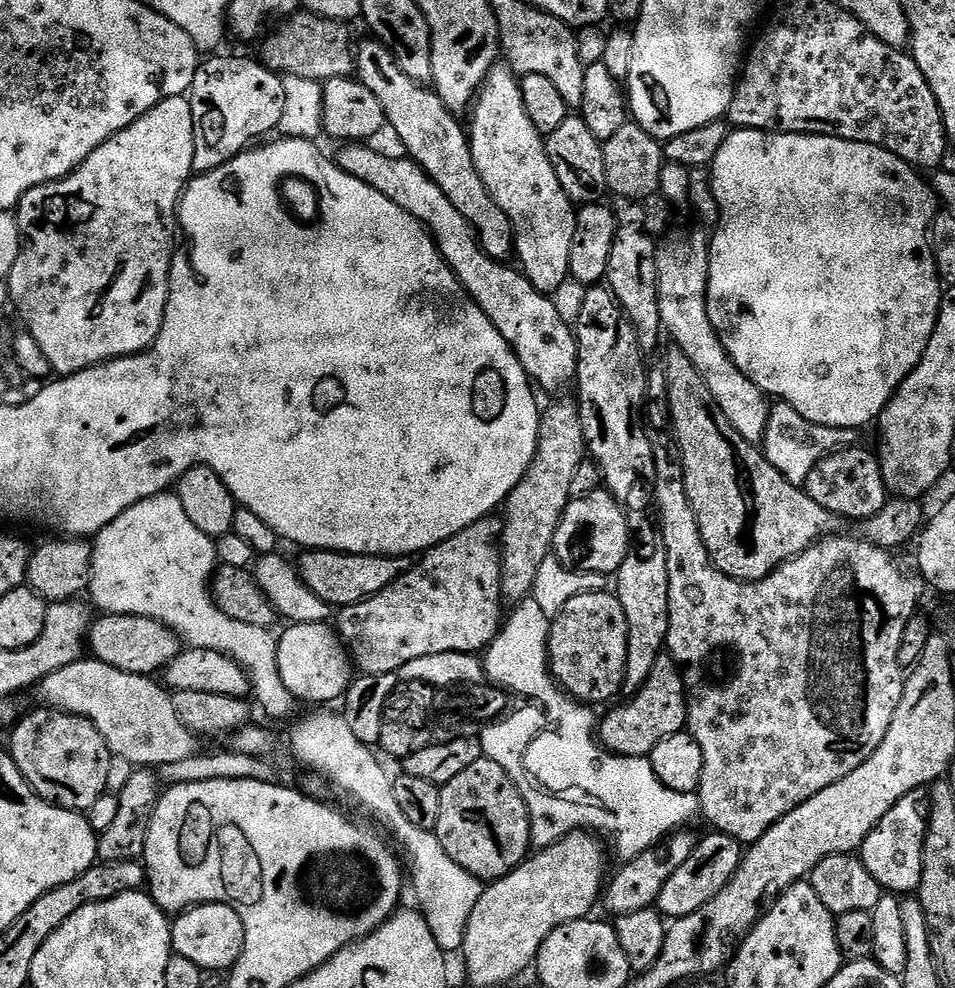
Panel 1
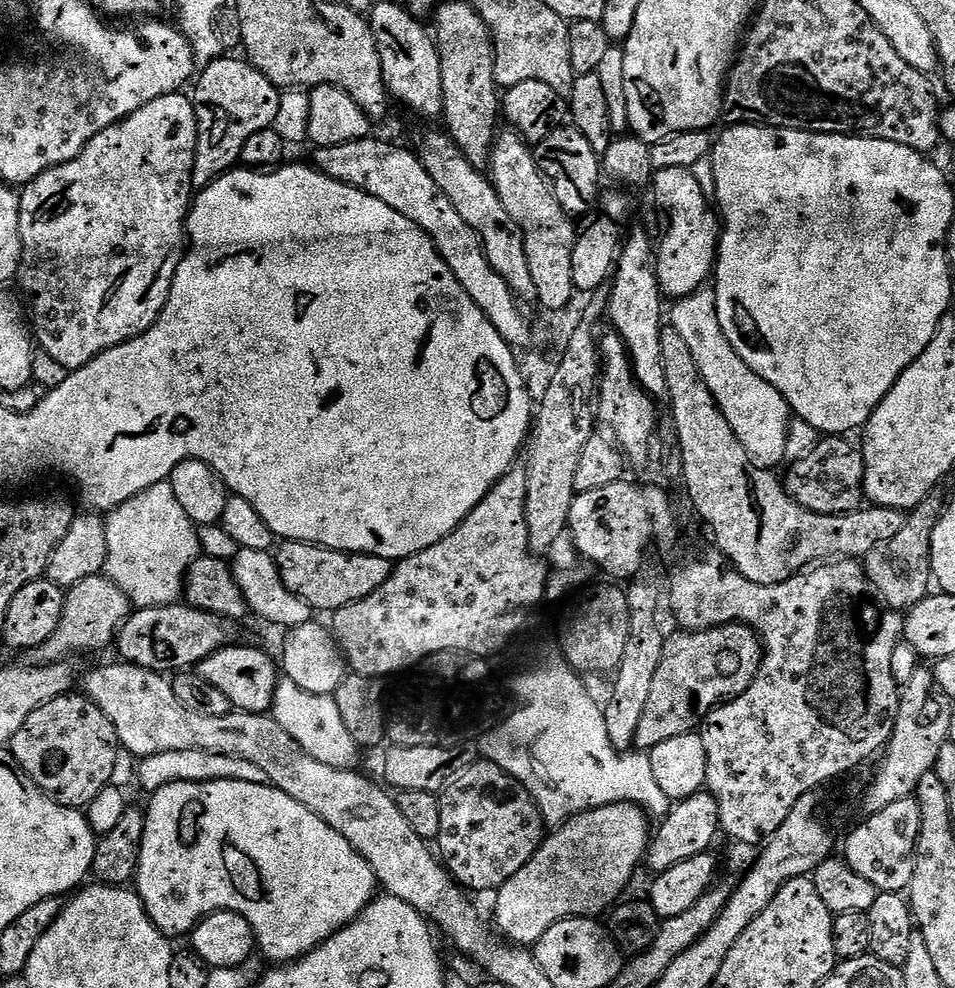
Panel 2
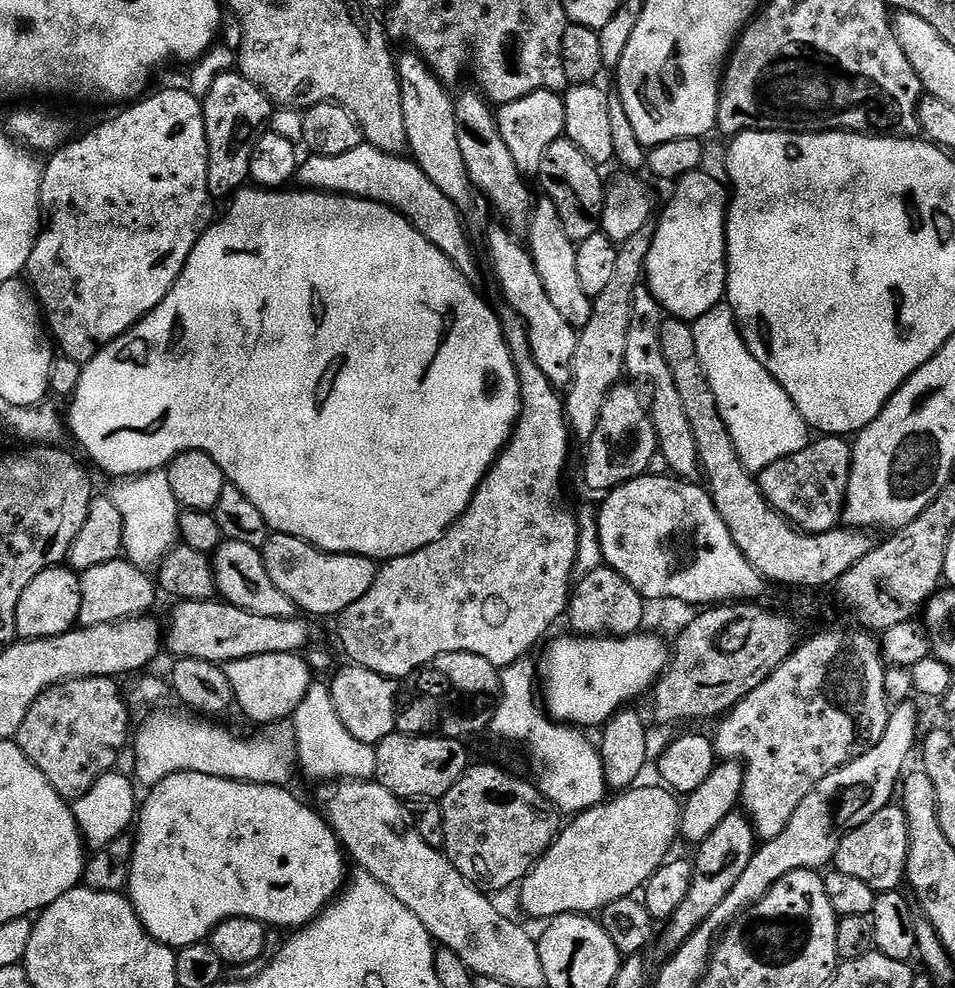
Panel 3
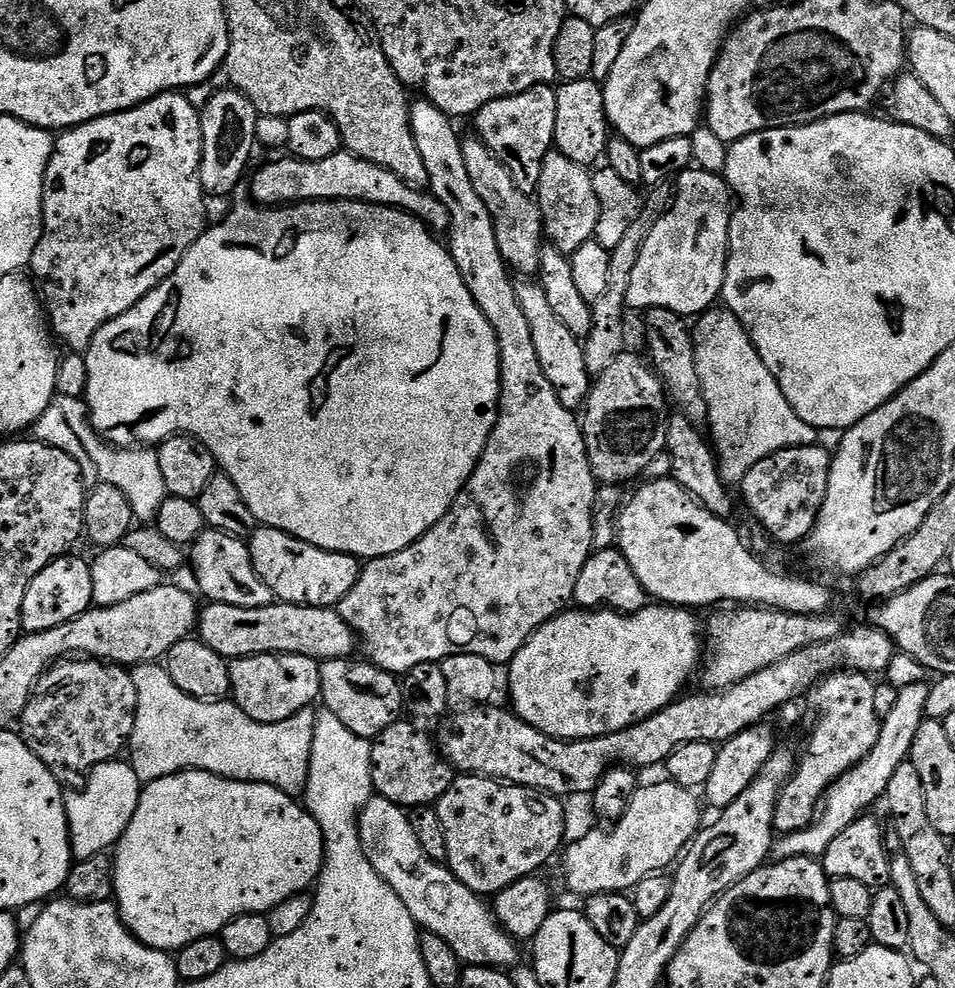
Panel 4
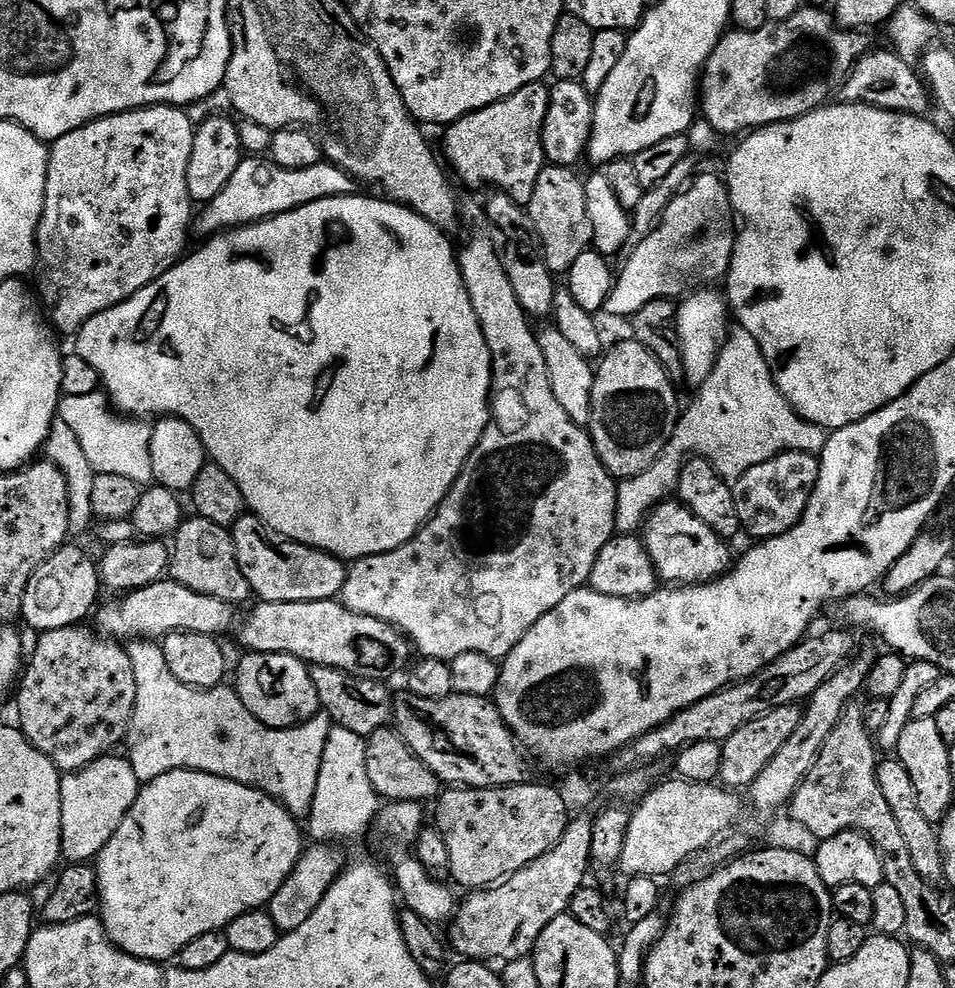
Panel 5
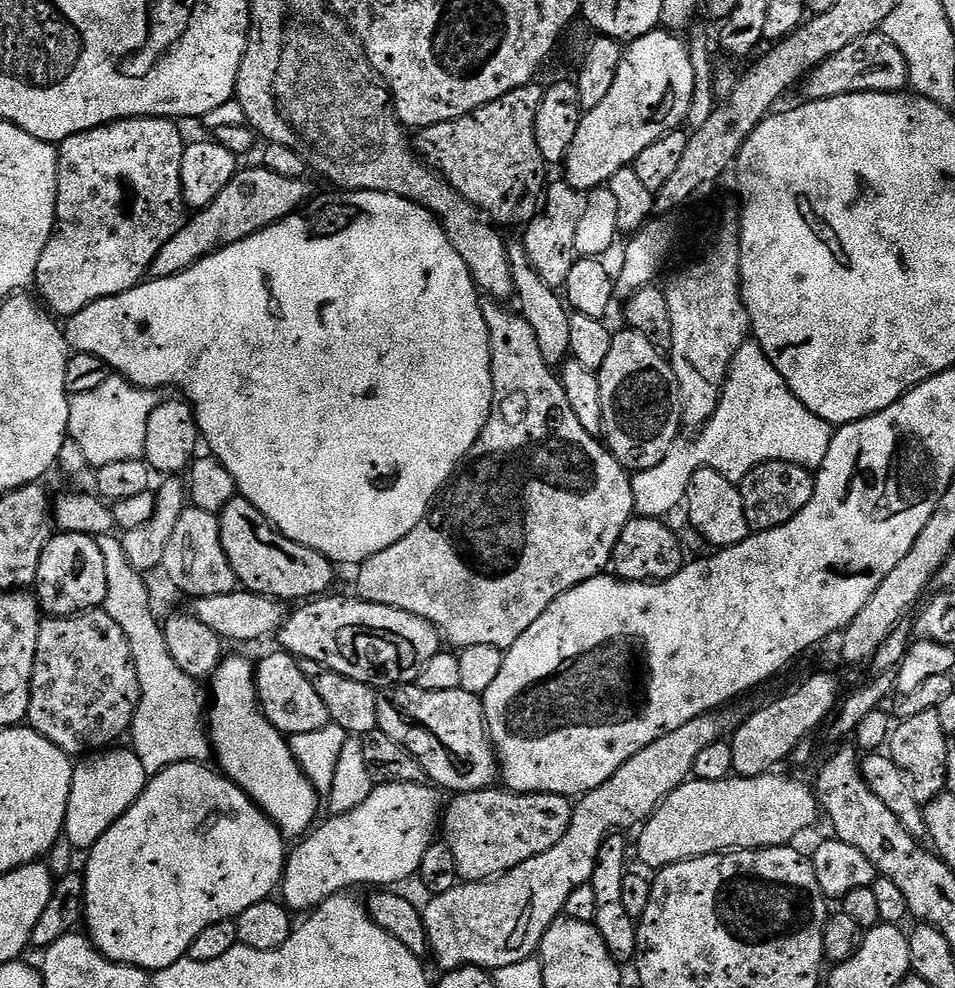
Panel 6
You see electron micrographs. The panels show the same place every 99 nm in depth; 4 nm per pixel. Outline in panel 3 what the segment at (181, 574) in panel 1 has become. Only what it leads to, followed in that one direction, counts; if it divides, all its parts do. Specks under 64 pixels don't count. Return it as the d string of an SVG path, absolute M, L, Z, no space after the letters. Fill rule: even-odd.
M167 471L147 472L141 476L129 476L115 481L110 489L114 506L122 514L124 527L123 555L138 568L152 570L168 555L171 548L180 540L181 506L170 490L170 478ZM313 683L312 689L302 698L296 715L291 717L296 732L296 758L299 767L315 782L341 780L372 780L376 774L376 749L366 742L358 742L338 718L334 698L327 683Z

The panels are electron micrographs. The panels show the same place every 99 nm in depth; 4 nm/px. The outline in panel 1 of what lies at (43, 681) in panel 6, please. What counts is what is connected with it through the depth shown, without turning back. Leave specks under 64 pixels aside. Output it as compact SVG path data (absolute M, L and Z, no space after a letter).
M43 710L21 715L11 729L10 755L26 782L55 808L87 813L108 792L113 754L92 722L69 712Z

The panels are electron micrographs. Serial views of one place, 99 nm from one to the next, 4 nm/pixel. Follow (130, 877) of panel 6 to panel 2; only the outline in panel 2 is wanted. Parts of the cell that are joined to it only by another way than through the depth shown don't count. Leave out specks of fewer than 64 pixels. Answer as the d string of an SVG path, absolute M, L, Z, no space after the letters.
M211 780L210 782L174 782L170 786L162 786L158 791L151 793L149 804L146 804L144 817L146 818L146 830L142 838L142 850L140 851L140 865L136 871L134 891L144 904L146 914L154 922L156 929L164 936L187 937L199 926L204 917L215 912L237 912L250 922L258 941L259 951L265 961L275 962L283 966L291 961L299 960L307 952L313 952L319 944L327 942L338 930L342 930L350 922L354 922L362 914L362 910L371 904L378 892L378 881L374 870L362 858L338 830L331 828L318 814L306 810L302 802L294 802L290 794L273 788L271 784L255 784L240 780Z

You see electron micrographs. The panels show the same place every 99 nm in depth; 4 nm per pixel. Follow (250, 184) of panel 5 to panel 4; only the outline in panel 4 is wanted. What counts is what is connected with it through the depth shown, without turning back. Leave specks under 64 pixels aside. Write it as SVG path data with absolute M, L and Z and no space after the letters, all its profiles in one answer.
M341 150L330 158L318 162L309 160L272 160L264 164L252 176L251 199L261 206L291 206L322 200L351 200L357 204L380 204L383 208L399 208L409 212L432 229L433 233L447 233L452 227L450 214L442 202L431 191L407 184L398 174L356 156L353 152Z

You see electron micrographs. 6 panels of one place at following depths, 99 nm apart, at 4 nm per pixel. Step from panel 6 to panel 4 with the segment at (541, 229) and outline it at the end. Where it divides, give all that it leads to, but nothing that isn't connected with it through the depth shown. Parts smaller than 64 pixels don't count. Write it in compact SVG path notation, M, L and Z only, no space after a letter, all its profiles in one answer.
M548 152L534 199L540 206L540 213L544 219L544 234L551 247L557 248L559 252L571 254L594 239L600 221L600 203L598 194L594 194L592 172L585 165L570 162L570 158L566 158L566 154L561 152Z

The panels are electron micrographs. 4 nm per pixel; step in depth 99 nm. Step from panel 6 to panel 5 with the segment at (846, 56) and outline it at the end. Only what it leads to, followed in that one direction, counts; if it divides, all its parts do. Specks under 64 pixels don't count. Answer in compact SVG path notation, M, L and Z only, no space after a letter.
M895 50L887 51L865 52L864 57L852 67L852 75L838 93L839 99L850 104L869 104L891 112L927 117L928 107L933 107L934 100L924 76L913 65L905 62Z

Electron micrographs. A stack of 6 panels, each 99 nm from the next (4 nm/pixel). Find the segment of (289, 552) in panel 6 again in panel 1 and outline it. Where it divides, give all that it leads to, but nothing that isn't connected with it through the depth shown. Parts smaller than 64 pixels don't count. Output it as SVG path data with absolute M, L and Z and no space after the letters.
M308 550L298 560L298 571L302 582L322 598L322 602L333 606L357 604L390 586L399 576L408 571L407 559L398 556L356 556L352 552L330 552Z

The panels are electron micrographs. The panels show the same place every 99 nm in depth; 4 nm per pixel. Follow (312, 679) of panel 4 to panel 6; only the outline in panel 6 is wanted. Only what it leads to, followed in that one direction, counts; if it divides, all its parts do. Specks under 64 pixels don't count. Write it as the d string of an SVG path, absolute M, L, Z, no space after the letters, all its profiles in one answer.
M275 651L262 657L255 665L257 698L265 718L288 738L322 730L330 723L326 702L318 698L312 679L302 674L300 660L290 652Z

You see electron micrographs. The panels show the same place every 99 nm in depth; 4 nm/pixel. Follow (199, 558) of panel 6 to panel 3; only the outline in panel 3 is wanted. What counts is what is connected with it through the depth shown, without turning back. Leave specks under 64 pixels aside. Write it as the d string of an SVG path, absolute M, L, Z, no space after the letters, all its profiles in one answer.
M225 540L214 553L216 590L227 603L246 610L250 614L262 614L266 618L286 618L297 615L296 604L270 578L264 565L263 551L246 542Z

